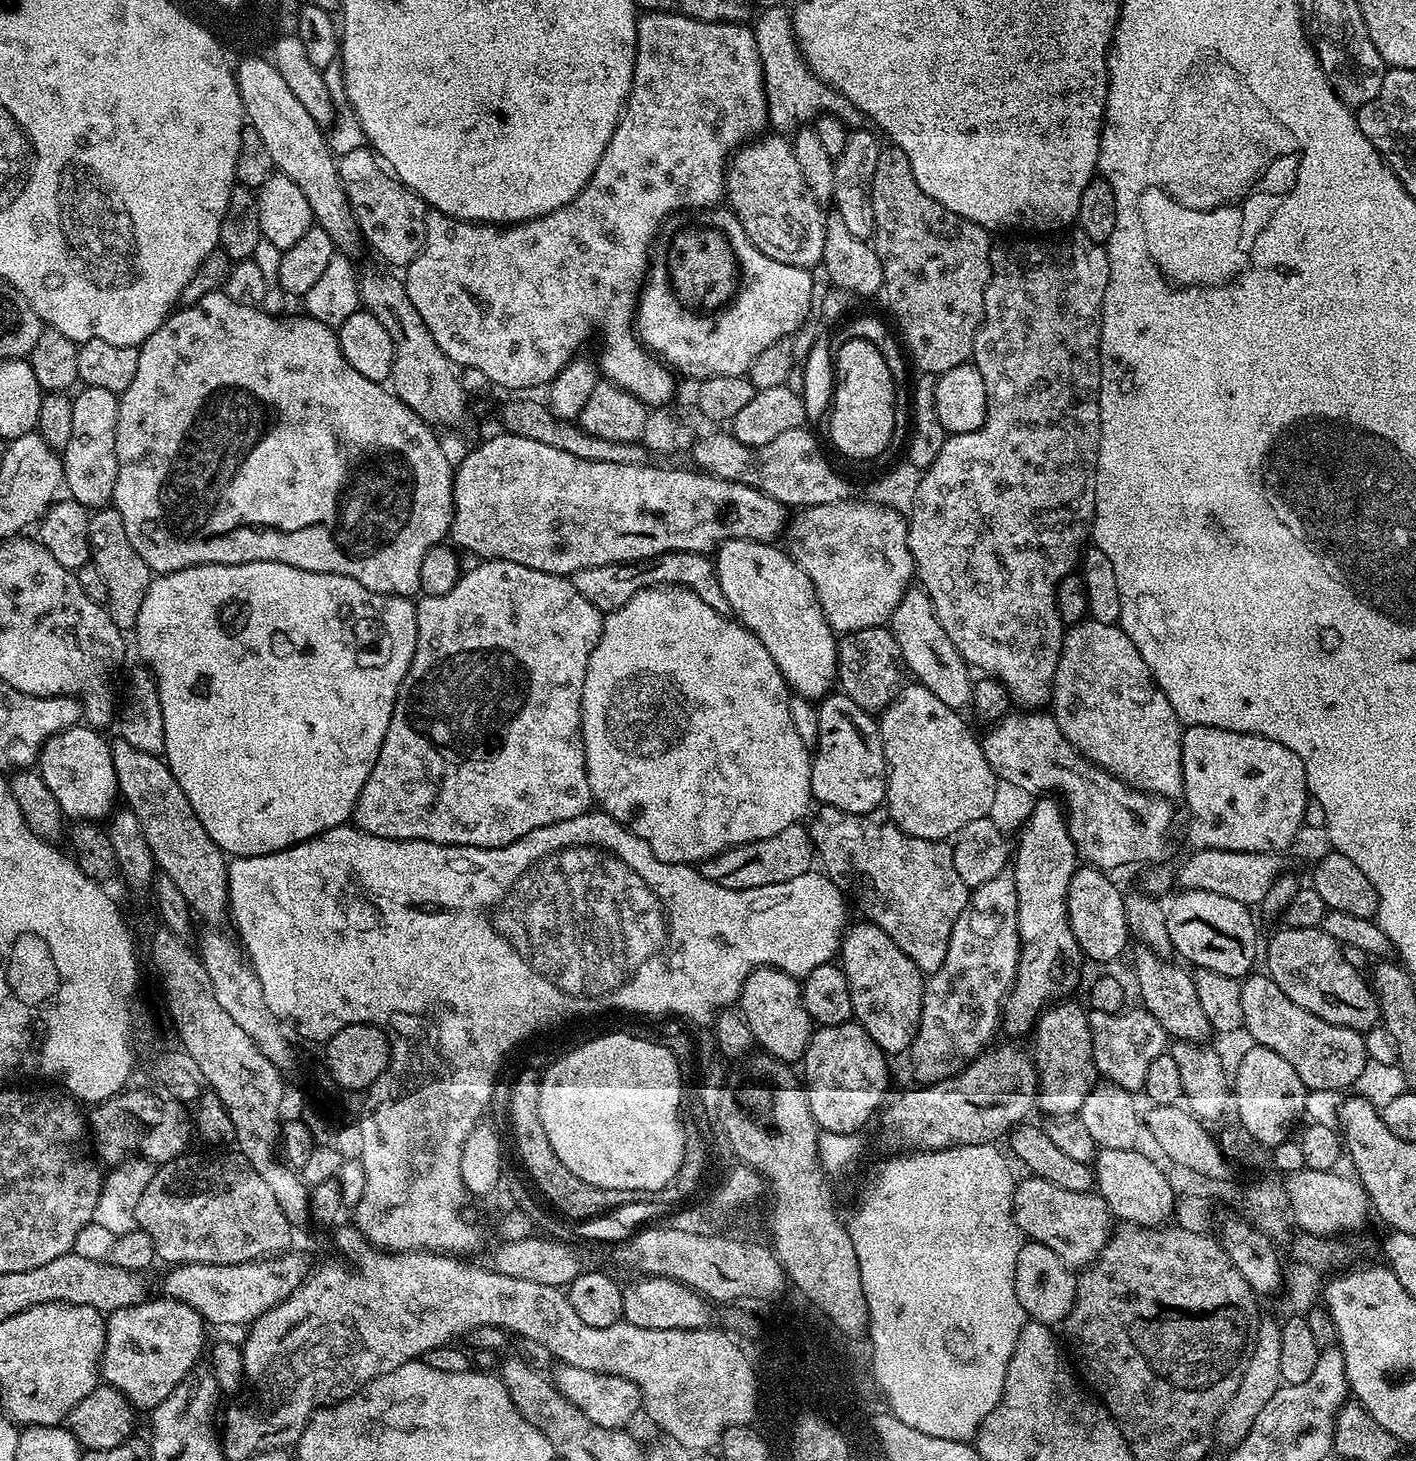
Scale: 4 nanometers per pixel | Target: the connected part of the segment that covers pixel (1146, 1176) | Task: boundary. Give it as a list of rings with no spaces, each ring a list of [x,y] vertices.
[[[1101,1148],[1094,1161],[1096,1188],[1104,1200],[1104,1205],[1117,1221],[1137,1224],[1147,1228],[1167,1225],[1176,1211],[1176,1194],[1170,1188],[1166,1175],[1154,1166],[1148,1154],[1136,1148],[1110,1150]]]

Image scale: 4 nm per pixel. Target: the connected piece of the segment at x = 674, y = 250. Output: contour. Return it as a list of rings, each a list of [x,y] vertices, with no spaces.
[[[731,207],[698,208],[684,218],[684,225],[669,240],[664,234],[657,235],[650,249],[650,267],[640,293],[634,327],[641,344],[681,377],[743,376],[766,346],[791,337],[809,319],[808,311],[814,308],[813,273],[762,254],[744,233],[742,222]]]

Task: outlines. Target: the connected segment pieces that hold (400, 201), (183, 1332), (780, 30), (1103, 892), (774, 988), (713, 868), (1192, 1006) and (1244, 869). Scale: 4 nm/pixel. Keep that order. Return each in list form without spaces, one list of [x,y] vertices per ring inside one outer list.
[[[361,146],[345,152],[338,163],[342,186],[363,243],[368,243],[388,264],[411,264],[426,242],[426,205],[420,195],[396,179],[371,147]]]
[[[146,1298],[140,1304],[107,1313],[104,1326],[104,1355],[100,1358],[99,1375],[103,1383],[117,1388],[136,1410],[154,1409],[163,1400],[170,1398],[174,1386],[178,1386],[178,1382],[185,1380],[201,1363],[200,1351],[204,1348],[206,1322],[198,1314],[198,1310],[186,1306],[186,1302],[167,1298],[152,1299]]]
[[[787,7],[764,8],[754,23],[758,54],[764,71],[764,89],[768,103],[768,122],[776,134],[795,134],[801,128],[811,125],[819,116],[833,116],[845,124],[849,130],[865,127],[866,117],[850,98],[822,82],[808,69],[808,63],[796,43],[796,33],[792,31],[792,14]]]
[[[1091,866],[1077,867],[1068,887],[1068,921],[1081,953],[1092,960],[1116,960],[1130,944],[1124,913],[1124,892],[1116,889],[1107,871]]]
[[[755,968],[746,978],[740,991],[739,1011],[750,1026],[753,1041],[760,1044],[765,1053],[785,1062],[803,1061],[808,1040],[814,1025],[806,1014],[806,1006],[800,993],[801,981],[786,974],[781,968]]]
[[[798,823],[786,826],[786,830],[774,834],[774,838],[762,838],[758,842],[727,848],[722,854],[703,861],[698,870],[706,878],[710,878],[710,882],[718,882],[718,886],[746,890],[758,886],[774,886],[778,882],[790,882],[790,878],[798,878],[813,871],[813,868],[812,833],[803,823]]]
[[[1143,946],[1136,948],[1134,956],[1134,970],[1138,982],[1141,1005],[1164,1028],[1165,1035],[1171,1039],[1203,1043],[1212,1034],[1209,1019],[1203,1013],[1198,999],[1198,992],[1194,988],[1193,975],[1172,964],[1173,961],[1160,957],[1155,952]]]
[[[1197,847],[1184,860],[1184,865],[1176,872],[1176,880],[1183,891],[1206,890],[1210,894],[1222,894],[1222,898],[1234,898],[1234,902],[1242,902],[1249,906],[1259,906],[1262,898],[1266,898],[1266,890],[1270,890],[1279,876],[1281,857],[1274,852],[1223,852],[1217,848]]]

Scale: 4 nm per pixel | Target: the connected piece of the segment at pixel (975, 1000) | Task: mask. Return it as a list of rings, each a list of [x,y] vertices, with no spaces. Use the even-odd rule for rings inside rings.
[[[1005,870],[994,874],[994,878],[990,878],[990,882],[982,882],[982,886],[971,889],[968,904],[962,910],[962,914],[958,914],[958,922],[954,922],[954,930],[950,934],[950,946],[946,946],[946,962],[942,966],[938,966],[938,970],[931,973],[924,981],[924,993],[922,994],[922,1018],[918,1022],[918,1034],[914,1038],[910,1049],[910,1057],[912,1056],[912,1072],[917,1076],[921,1085],[937,1084],[946,1078],[956,1076],[959,1072],[971,1064],[985,1048],[989,1047],[992,1035],[995,1034],[996,1028],[1002,1024],[1002,1009],[1005,1000],[1008,998],[1008,992],[1012,989],[1012,984],[1016,980],[1016,967],[1020,961],[1020,935],[1018,934],[1018,886],[1016,879],[1011,870]]]

